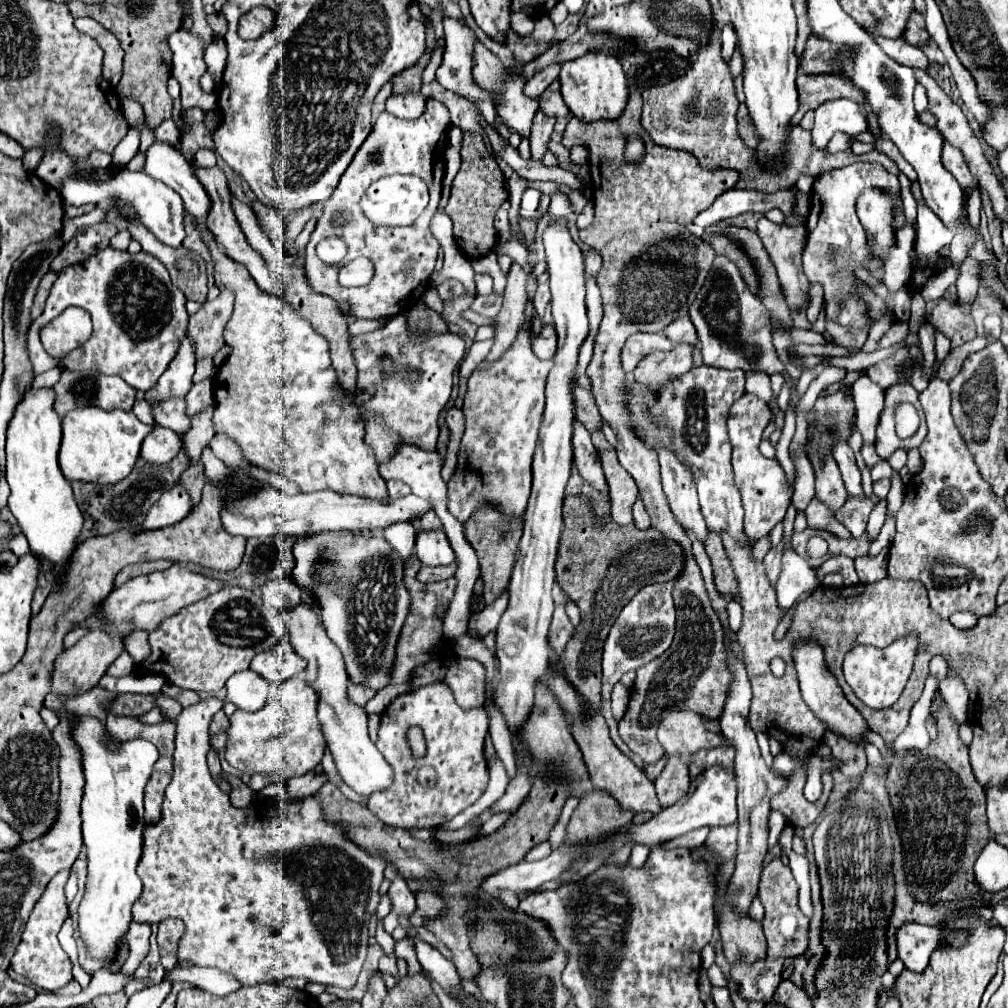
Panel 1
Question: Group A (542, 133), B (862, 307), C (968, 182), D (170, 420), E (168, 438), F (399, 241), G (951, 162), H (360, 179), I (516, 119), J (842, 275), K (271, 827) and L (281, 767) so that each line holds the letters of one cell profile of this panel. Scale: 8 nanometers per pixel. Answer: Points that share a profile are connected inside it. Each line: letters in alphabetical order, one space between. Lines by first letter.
A
B J
C G
D
E
F H
I
K
L

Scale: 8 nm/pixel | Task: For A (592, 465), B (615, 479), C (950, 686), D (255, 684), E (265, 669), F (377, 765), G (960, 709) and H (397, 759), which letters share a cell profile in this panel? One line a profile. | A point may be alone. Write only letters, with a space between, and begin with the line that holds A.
A
B
C G
D
E
F
H

